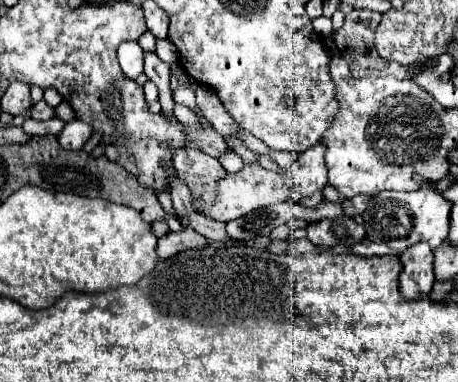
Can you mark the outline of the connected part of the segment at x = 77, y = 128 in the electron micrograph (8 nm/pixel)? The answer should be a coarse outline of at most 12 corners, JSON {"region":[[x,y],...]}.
{"region":[[73,119],[57,133],[65,149],[79,151],[93,129]]}

